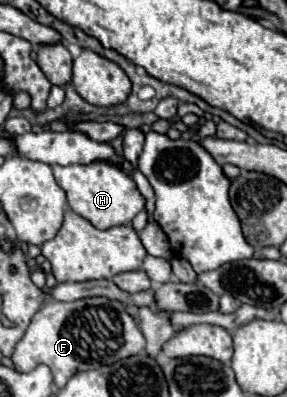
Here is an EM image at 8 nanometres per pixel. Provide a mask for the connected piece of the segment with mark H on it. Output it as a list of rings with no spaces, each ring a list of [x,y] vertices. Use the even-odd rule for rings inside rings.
[[[96,160],[90,164],[70,164],[70,166],[52,166],[54,178],[58,186],[68,196],[68,206],[78,212],[80,216],[86,216],[96,228],[112,228],[118,224],[130,224],[132,218],[144,208],[144,198],[136,188],[136,182],[132,176],[118,164]]]

